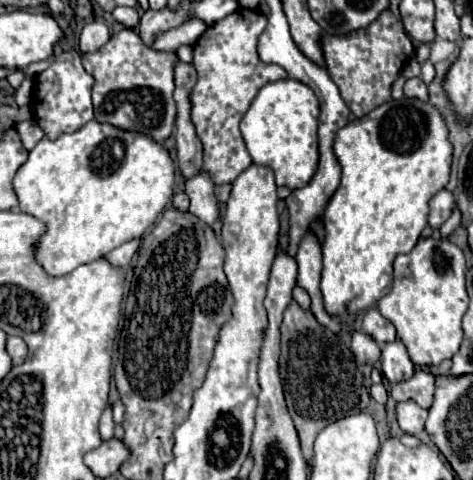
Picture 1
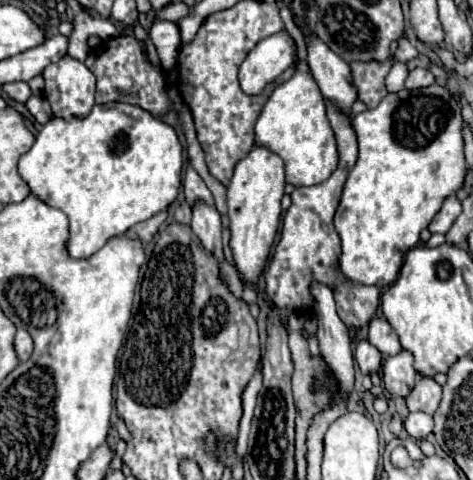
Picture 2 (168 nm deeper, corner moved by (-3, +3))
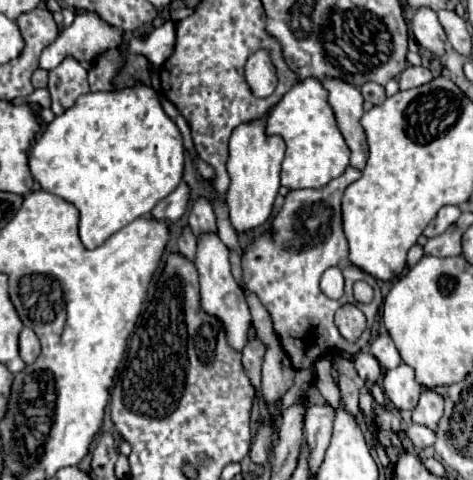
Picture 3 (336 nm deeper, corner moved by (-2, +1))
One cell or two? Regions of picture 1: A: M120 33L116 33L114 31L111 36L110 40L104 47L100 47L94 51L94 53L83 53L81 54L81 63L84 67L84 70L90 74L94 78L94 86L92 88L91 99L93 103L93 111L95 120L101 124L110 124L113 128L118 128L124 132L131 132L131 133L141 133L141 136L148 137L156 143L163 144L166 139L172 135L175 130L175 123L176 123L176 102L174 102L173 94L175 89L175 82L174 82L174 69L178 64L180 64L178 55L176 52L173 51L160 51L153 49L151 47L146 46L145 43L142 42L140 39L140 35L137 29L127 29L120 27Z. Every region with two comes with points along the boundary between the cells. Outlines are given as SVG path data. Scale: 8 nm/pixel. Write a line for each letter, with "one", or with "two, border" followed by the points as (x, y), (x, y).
A: one

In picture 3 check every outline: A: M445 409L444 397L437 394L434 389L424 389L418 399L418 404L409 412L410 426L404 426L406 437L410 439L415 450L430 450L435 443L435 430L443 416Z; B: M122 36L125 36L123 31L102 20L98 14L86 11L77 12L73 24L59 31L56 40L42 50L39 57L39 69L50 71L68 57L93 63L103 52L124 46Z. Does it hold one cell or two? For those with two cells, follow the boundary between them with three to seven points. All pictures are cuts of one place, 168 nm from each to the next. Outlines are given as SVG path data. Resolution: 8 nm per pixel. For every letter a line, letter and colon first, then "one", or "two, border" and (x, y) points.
A: two, border (410, 422), (422, 423), (434, 431)
B: one

